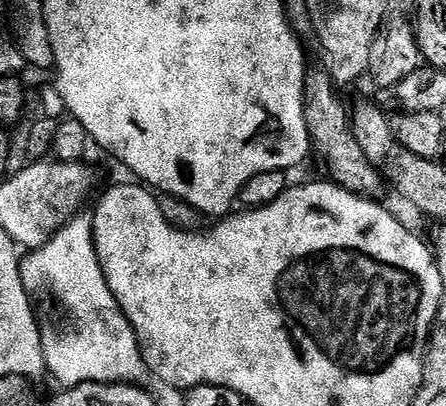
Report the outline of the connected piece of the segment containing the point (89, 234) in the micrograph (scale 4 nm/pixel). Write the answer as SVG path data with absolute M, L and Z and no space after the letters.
M80 214L75 216L61 228L52 239L43 247L39 249L34 249L28 252L21 260L20 267L22 269L22 283L25 285L28 294L35 295L37 291L41 291L42 295L45 297L52 297L52 299L60 305L65 319L63 323L53 325L49 328L47 326L42 330L43 332L43 356L46 361L46 370L48 374L61 385L60 388L71 390L75 387L79 387L81 384L85 383L137 383L143 375L146 376L147 366L145 353L141 344L141 340L135 331L135 327L132 326L130 320L128 320L127 315L124 314L122 307L116 299L116 295L112 293L111 285L104 274L102 258L98 251L98 243L95 241L95 221L94 218L85 216L86 214Z

